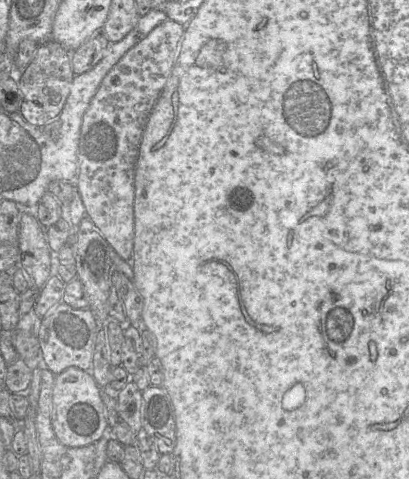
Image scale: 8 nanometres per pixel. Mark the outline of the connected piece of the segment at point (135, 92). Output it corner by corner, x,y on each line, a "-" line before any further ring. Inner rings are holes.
167,19
163,23
155,27
143,40
137,45
127,51
124,56
114,65
114,67
103,78
98,90
93,96
86,112
84,113
82,125
80,129
80,138
78,146
78,192
81,197
82,203
86,210
86,216
93,222
100,233
104,236
113,250
125,261
132,262
134,266
135,257
135,237
136,237
136,224
135,224
135,174
136,174
136,161
139,155
140,144
143,138
143,131
145,130
148,119
150,118
151,110
153,108
156,98
163,90
165,84
170,78
172,69
174,67
180,44
185,34
185,27
180,23

